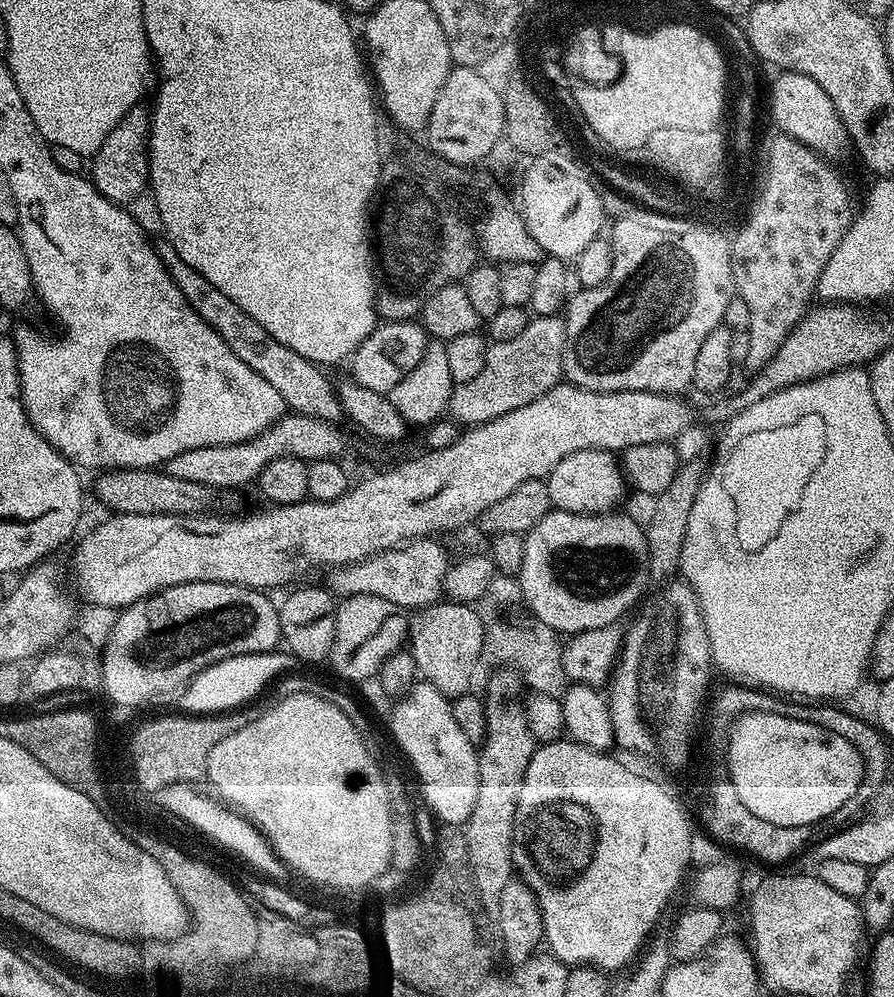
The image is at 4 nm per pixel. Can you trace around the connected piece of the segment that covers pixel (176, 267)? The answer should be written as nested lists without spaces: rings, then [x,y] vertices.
[[[167,238],[156,244],[156,254],[170,278],[174,278],[178,290],[182,290],[186,302],[190,302],[195,312],[219,334],[222,342],[230,346],[230,350],[234,350],[234,354],[238,354],[238,358],[242,358],[242,362],[246,362],[246,366],[250,366],[250,370],[254,370],[254,374],[262,374],[262,378],[266,378],[266,382],[270,382],[270,386],[274,386],[274,390],[282,394],[285,405],[293,413],[333,422],[344,416],[344,407],[340,404],[337,389],[334,384],[332,388],[331,382],[324,377],[325,369],[321,365],[311,364],[306,358],[302,358],[302,354],[294,354],[290,346],[282,346],[282,342],[270,338],[270,334],[266,334],[266,330],[262,330],[262,326],[258,326],[258,322],[254,322],[254,318],[250,318],[246,310],[230,302],[230,298],[226,298],[226,294],[222,294],[218,286],[206,282],[206,278],[202,278],[202,274],[198,274],[194,266],[182,262],[182,258],[178,258],[178,250],[174,250]]]

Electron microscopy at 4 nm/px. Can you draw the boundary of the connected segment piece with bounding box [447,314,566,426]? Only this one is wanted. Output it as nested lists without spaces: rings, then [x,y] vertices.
[[[563,315],[537,316],[528,321],[526,330],[511,342],[489,343],[486,366],[472,381],[455,385],[448,403],[447,415],[457,425],[485,424],[510,410],[518,410],[546,394],[561,383],[564,376],[564,347],[566,326]]]

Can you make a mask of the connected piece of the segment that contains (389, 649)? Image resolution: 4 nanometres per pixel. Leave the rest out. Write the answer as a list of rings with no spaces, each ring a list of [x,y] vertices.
[[[349,596],[341,599],[336,606],[330,665],[344,680],[368,680],[371,676],[373,679],[382,662],[405,647],[409,623],[409,613],[394,606],[394,602],[386,602],[386,598]]]

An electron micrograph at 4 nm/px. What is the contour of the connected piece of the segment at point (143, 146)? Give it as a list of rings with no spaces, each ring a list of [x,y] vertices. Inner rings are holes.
[[[144,106],[132,108],[122,118],[122,122],[118,122],[118,126],[114,126],[114,130],[110,130],[110,134],[106,134],[106,142],[102,142],[100,149],[91,157],[90,179],[92,185],[110,202],[121,206],[132,206],[132,203],[143,192],[145,195],[150,184],[148,179],[149,127],[149,109]]]

